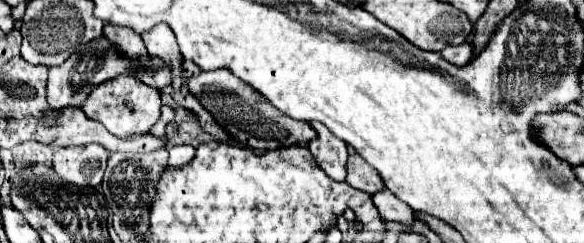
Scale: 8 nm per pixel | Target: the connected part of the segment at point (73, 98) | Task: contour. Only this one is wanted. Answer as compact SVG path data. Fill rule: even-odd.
M96 39L94 43L88 43L84 47L78 47L64 65L60 67L50 67L48 73L48 105L52 111L62 111L66 107L82 107L84 101L90 95L90 87L98 87L100 83L114 79L120 73L126 73L128 69L128 59L124 59L122 55L116 55L116 49L108 43L108 39ZM56 91L56 93L54 93Z

